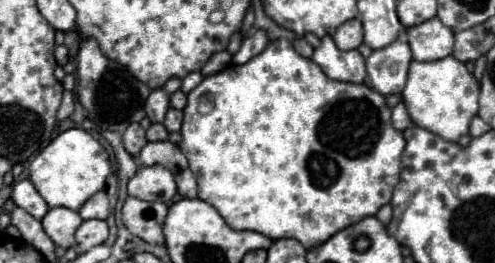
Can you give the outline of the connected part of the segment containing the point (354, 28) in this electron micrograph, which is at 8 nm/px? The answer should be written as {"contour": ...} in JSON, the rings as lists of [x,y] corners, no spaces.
{"contour":[[[360,18],[348,20],[342,26],[338,26],[338,30],[332,34],[336,46],[340,50],[354,50],[362,44],[362,22]]]}

